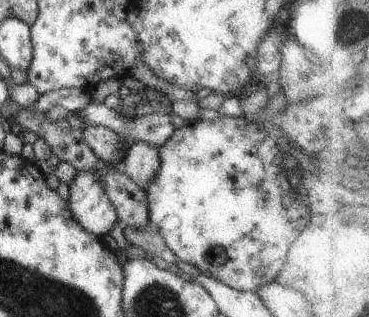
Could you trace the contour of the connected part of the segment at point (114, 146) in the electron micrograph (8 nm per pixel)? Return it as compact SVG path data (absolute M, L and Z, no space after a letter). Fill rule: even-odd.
M87 126L82 130L85 143L96 153L99 159L109 164L119 163L124 159L119 135L105 126Z

